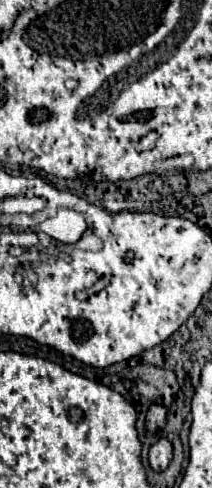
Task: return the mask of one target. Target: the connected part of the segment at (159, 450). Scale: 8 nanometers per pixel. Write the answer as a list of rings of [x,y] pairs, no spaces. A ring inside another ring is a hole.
[[[160,438],[158,442],[154,442],[148,450],[148,462],[150,462],[150,468],[160,472],[160,470],[166,470],[168,464],[172,460],[172,444],[166,440],[166,438]]]

